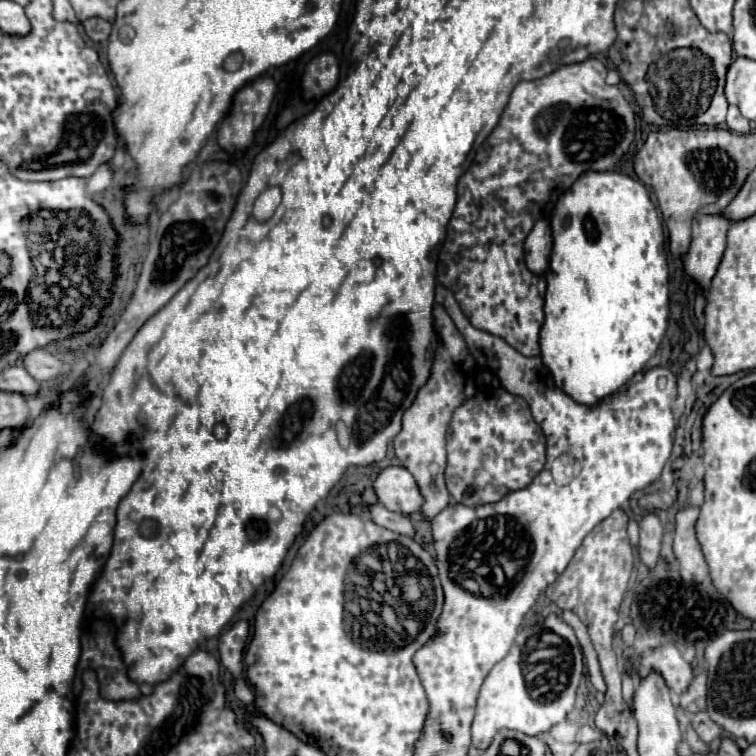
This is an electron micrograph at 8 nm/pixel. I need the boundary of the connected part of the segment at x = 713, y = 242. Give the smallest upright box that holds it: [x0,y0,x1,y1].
[684,214,730,292]

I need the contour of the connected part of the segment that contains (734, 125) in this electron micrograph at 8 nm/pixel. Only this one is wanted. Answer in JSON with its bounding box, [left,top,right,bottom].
[726,106,750,134]

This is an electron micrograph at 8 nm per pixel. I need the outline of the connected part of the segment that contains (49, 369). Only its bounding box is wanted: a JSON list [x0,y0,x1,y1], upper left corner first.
[24,350,64,382]

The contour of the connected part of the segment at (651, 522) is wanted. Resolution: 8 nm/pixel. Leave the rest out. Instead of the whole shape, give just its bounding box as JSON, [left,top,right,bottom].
[638,514,662,568]

